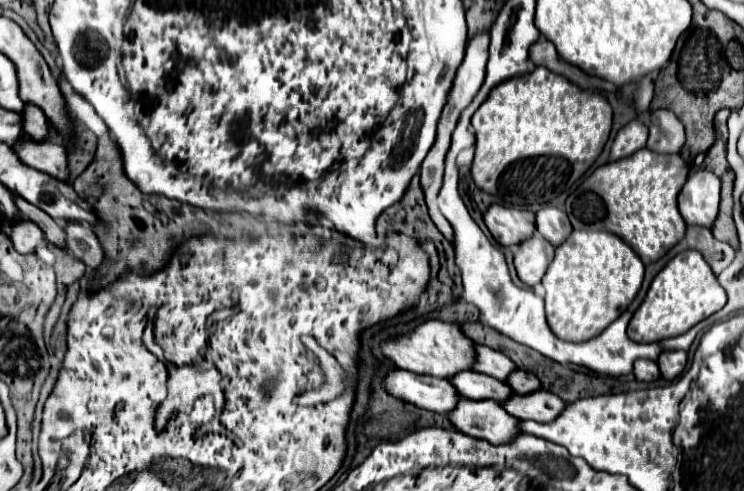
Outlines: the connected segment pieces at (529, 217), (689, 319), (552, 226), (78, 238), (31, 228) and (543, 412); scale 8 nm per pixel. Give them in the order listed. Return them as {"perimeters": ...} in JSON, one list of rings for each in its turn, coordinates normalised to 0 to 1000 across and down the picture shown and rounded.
{"perimeters":[[[[665,413],[657,420],[649,444],[673,501],[700,497],[719,473],[719,436],[706,424]]],[[[934,513],[910,517],[875,574],[872,595],[845,656],[845,688],[853,697],[883,697],[923,676],[929,664],[969,631],[977,615],[977,599],[964,574],[956,542]]],[[[735,420],[735,424],[727,424],[722,432],[722,468],[743,501],[751,501],[757,489],[762,489],[762,481],[767,477],[770,464],[767,464],[767,452],[757,428]]],[[[95,452],[87,456],[90,468],[90,497],[101,525],[106,525],[112,538],[130,546],[138,534],[138,501],[128,473],[114,460],[95,460]]],[[[31,452],[31,460],[20,460],[15,493],[26,517],[44,517],[52,501],[63,501],[58,468],[52,468],[52,460],[44,452]]],[[[719,794],[714,802],[690,802],[673,827],[698,855],[719,855],[719,859],[741,859],[757,835],[757,815],[741,798]]]]}

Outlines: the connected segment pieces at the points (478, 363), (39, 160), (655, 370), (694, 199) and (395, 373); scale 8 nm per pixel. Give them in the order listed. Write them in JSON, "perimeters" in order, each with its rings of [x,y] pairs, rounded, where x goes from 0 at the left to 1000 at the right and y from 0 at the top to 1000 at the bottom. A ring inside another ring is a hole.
{"perimeters":[[[[638,701],[636,709],[638,709],[638,741],[636,741],[638,758],[663,766],[676,778],[676,770],[681,770],[681,762],[692,754],[692,741],[679,721],[660,713],[655,705],[644,705],[644,701]]],[[[31,281],[31,297],[26,297],[26,322],[36,330],[36,338],[63,350],[71,363],[79,363],[85,375],[93,375],[95,346],[90,310],[77,289],[42,289],[42,281]]],[[[867,729],[853,737],[853,754],[851,758],[853,758],[856,774],[862,774],[862,778],[878,778],[878,774],[883,774],[888,766],[886,741],[878,737],[878,733],[867,733]]],[[[953,342],[931,346],[913,391],[913,432],[923,456],[956,460],[966,428],[969,367]]],[[[523,754],[523,762],[515,770],[515,786],[523,807],[590,843],[617,819],[617,802],[612,802],[612,794],[606,794],[595,770],[563,766],[550,754]]]]}

